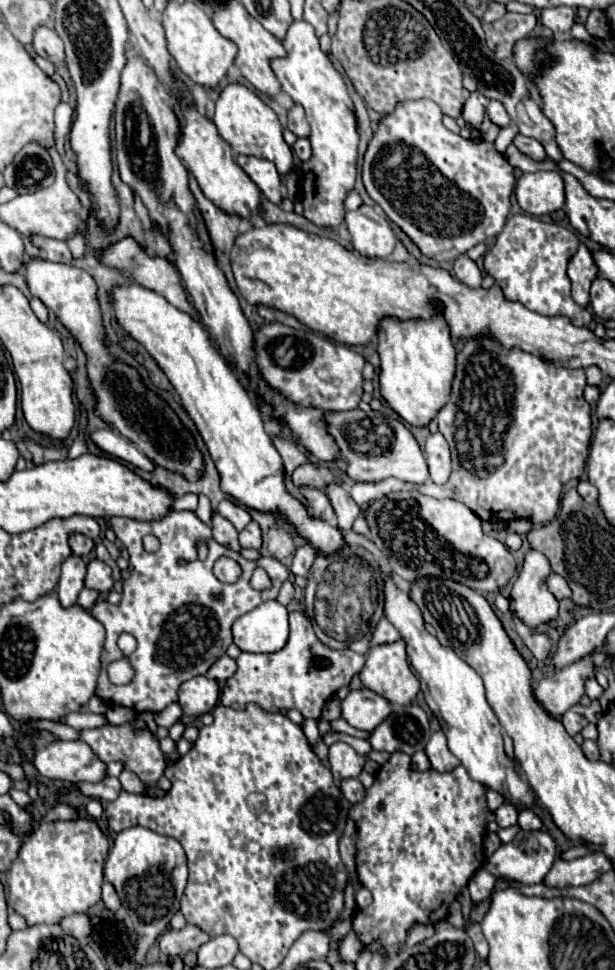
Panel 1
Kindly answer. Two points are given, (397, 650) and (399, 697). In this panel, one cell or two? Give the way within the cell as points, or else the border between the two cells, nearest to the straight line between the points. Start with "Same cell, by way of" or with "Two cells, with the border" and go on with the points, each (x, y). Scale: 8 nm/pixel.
Same cell, by way of (401, 658), (402, 679)

